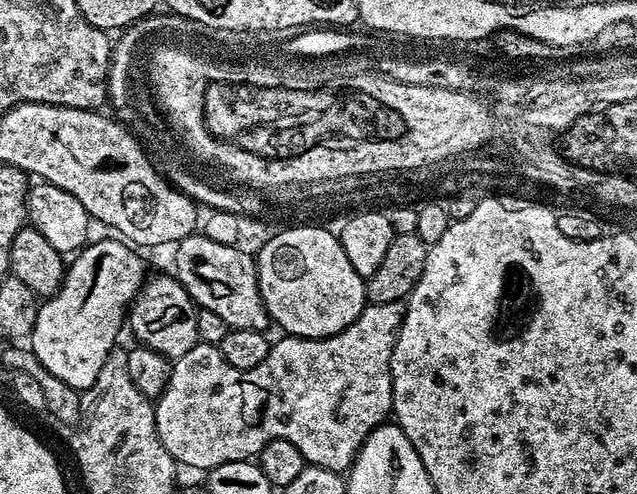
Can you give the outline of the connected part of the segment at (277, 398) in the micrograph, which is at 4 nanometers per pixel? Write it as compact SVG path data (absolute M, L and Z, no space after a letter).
M391 302L381 306L368 304L365 305L364 310L358 316L358 320L354 320L354 324L350 324L345 330L329 338L281 337L281 342L273 341L269 345L266 360L262 360L262 364L258 364L258 368L250 368L249 370L239 370L230 364L226 364L226 360L222 360L222 352L219 346L212 346L209 342L197 342L194 348L190 348L190 352L186 352L186 356L175 359L171 363L170 380L166 384L166 388L160 393L160 397L155 399L154 402L156 407L156 431L166 448L166 452L170 452L170 456L181 467L193 466L196 470L207 472L214 469L218 464L255 459L261 448L270 444L270 440L281 438L282 440L290 440L290 444L294 444L294 448L298 448L298 452L302 452L305 463L337 472L347 471L352 461L355 460L356 453L362 448L366 436L370 436L370 432L375 426L385 425L387 418L384 417L389 417L392 414L392 353L394 352L394 344L400 335L400 325L404 323L405 309L404 302Z

